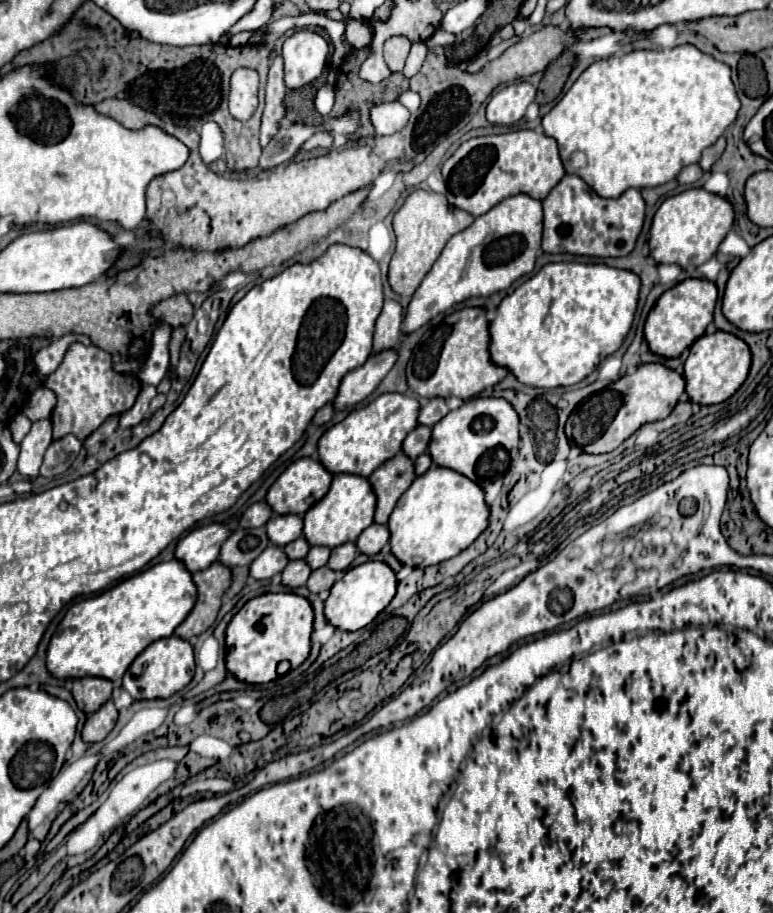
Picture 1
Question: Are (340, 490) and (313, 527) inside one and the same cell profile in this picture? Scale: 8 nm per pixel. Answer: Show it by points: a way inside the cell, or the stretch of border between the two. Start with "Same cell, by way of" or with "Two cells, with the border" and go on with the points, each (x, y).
Same cell, by way of (320, 518)

